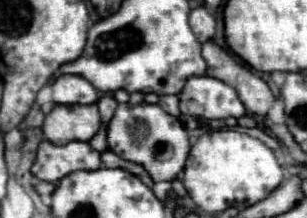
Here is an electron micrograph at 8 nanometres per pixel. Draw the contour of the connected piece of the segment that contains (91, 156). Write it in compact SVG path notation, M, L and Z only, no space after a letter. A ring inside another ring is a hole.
M40 142L36 160L30 172L38 180L46 180L56 184L62 176L76 170L98 170L100 154L90 148L86 142L68 142L64 146L56 146L52 142Z

